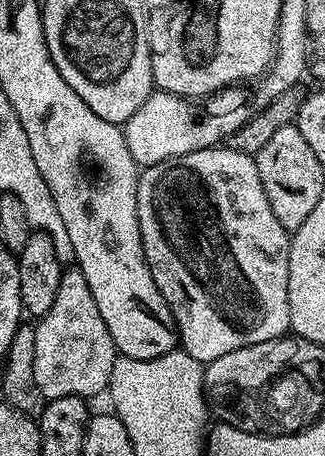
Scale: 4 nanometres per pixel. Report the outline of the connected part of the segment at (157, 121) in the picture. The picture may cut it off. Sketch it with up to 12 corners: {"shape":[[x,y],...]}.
{"shape":[[243,85],[201,105],[156,90],[123,127],[146,169],[222,144],[257,110]]}

